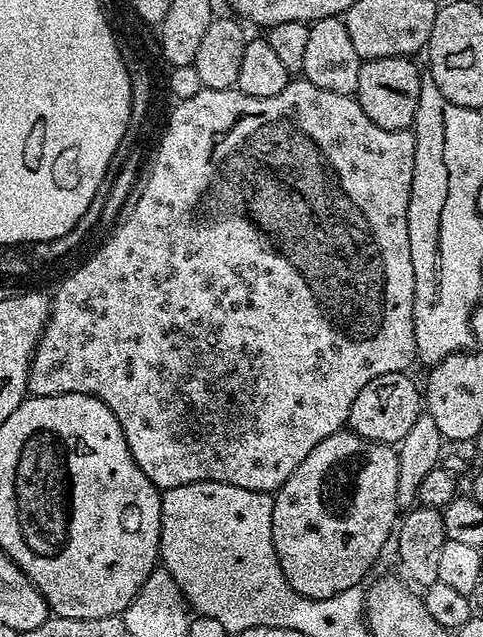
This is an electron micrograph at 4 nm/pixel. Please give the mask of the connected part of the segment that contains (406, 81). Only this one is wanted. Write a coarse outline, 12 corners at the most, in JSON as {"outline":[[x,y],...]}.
{"outline":[[410,57],[360,61],[354,98],[386,130],[411,130],[424,75]]}

